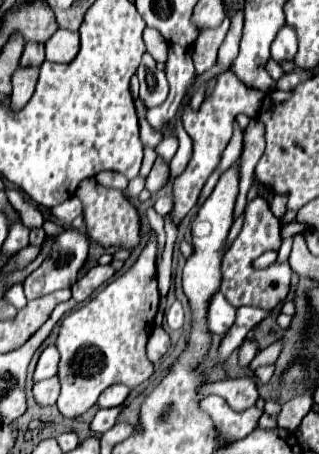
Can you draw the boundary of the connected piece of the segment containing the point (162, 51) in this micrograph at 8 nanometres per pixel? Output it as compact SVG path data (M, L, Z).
M146 27L144 29L144 43L146 43L146 51L160 63L166 63L168 57L168 43L160 37L160 33L156 29Z

